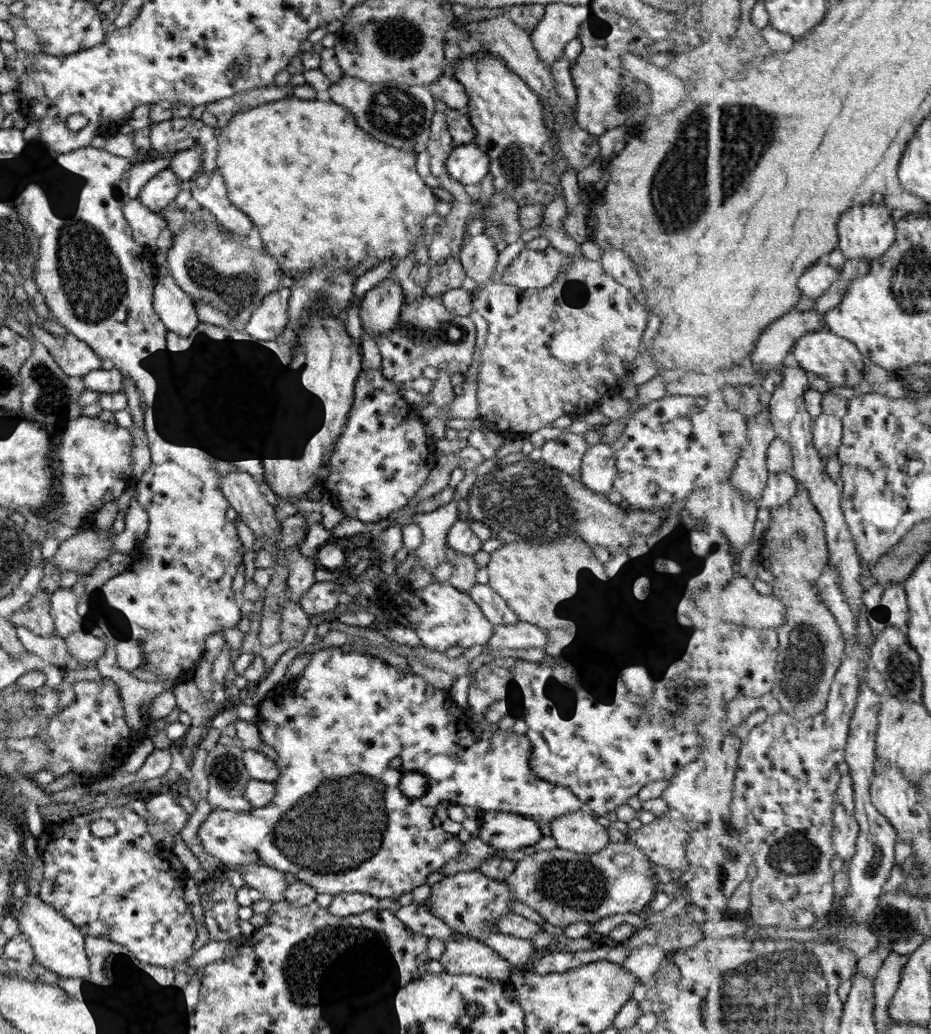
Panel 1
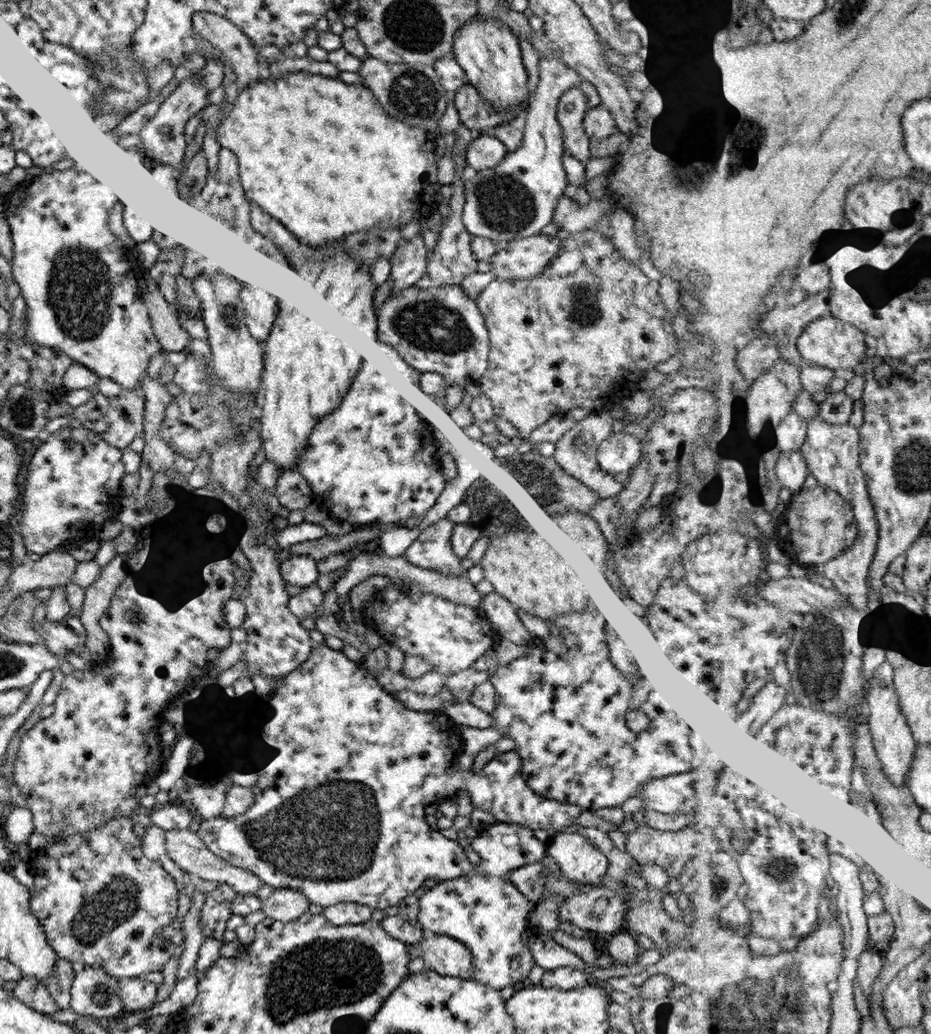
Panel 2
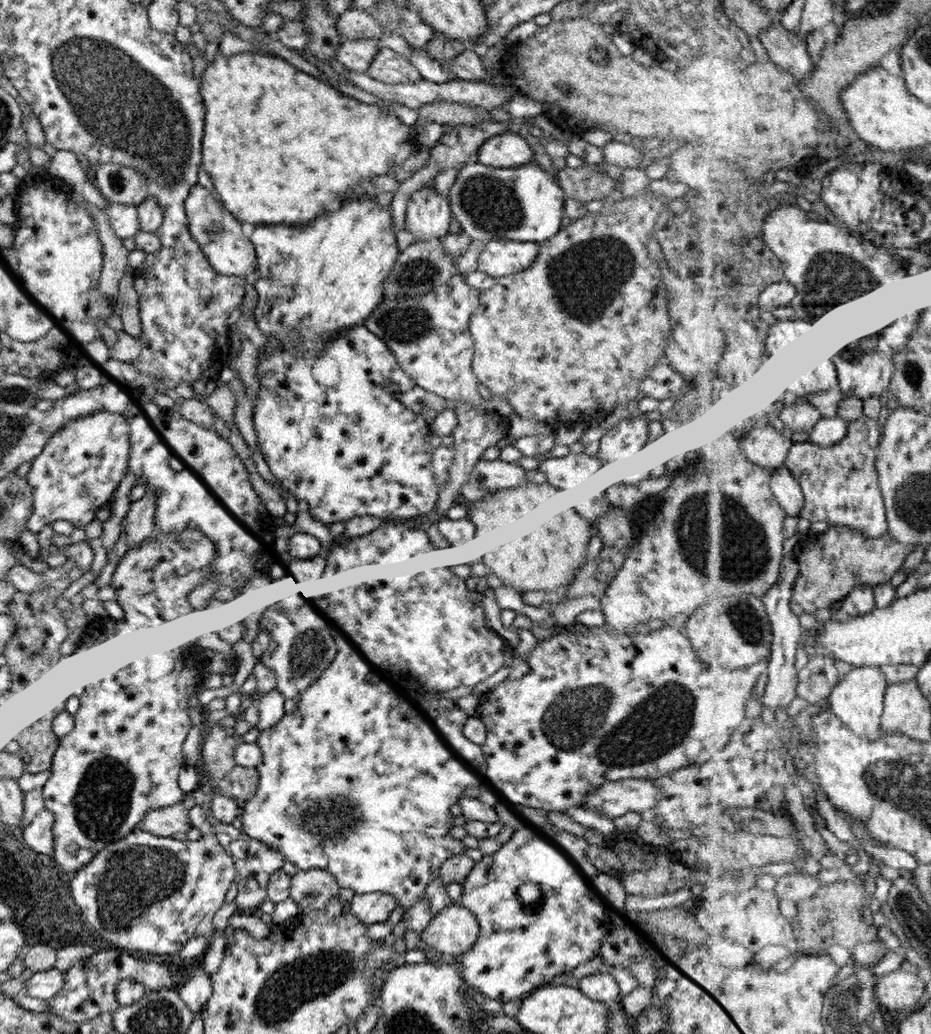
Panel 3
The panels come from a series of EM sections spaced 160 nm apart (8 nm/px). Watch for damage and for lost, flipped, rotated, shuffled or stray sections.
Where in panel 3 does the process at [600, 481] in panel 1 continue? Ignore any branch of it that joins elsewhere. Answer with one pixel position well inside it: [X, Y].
[622, 446]

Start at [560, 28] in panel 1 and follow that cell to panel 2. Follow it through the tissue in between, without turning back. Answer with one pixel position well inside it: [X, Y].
[515, 200]

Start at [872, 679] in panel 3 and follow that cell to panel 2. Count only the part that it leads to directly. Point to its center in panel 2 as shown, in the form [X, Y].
[894, 741]

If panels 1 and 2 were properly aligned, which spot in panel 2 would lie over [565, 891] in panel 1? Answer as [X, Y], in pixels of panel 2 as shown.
[555, 901]

